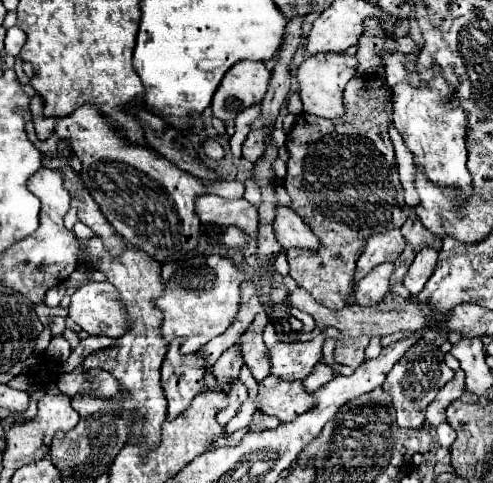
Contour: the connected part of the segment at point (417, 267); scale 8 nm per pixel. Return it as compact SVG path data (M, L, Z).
M425 246L421 248L417 254L415 254L415 260L405 276L405 282L403 286L411 292L411 294L419 294L427 282L427 278L433 274L433 268L435 268L435 262L437 262L437 250L431 248L431 246Z

